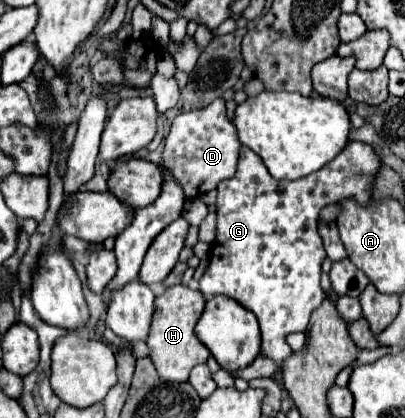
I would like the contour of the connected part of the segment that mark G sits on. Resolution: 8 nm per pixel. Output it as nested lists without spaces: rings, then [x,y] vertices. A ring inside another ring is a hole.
[[[348,142],[346,148],[330,164],[326,164],[326,168],[322,168],[322,172],[314,172],[314,176],[306,176],[306,180],[290,180],[290,184],[282,180],[282,184],[278,184],[278,180],[274,180],[266,172],[262,160],[258,160],[258,156],[254,156],[254,152],[250,152],[248,148],[242,148],[236,174],[218,184],[216,242],[210,248],[210,264],[200,280],[200,292],[206,298],[212,298],[216,294],[234,298],[238,304],[254,312],[262,330],[262,354],[272,358],[274,362],[282,362],[290,356],[292,350],[286,344],[286,336],[290,332],[304,332],[310,314],[326,298],[326,292],[320,288],[320,262],[326,256],[316,228],[320,208],[350,196],[354,196],[360,204],[370,202],[370,186],[378,166],[380,160],[368,144]],[[354,174],[366,176],[364,180],[368,182],[368,194],[358,194],[358,188],[346,188],[346,180],[358,186],[358,178],[354,178]]]

